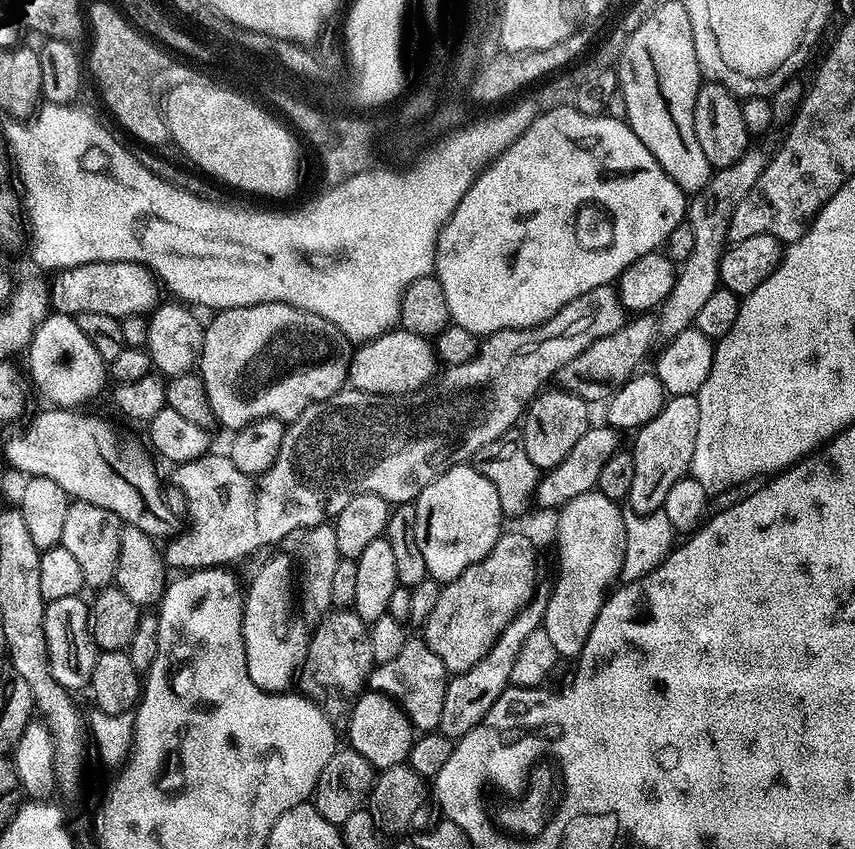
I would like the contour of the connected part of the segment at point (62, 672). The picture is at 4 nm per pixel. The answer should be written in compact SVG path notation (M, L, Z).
M80 596L49 600L44 606L44 633L52 677L64 688L87 689L92 683L98 649L92 637L90 604Z

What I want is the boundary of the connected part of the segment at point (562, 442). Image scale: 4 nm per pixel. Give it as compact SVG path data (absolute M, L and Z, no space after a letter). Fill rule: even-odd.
M564 386L552 387L541 390L522 417L524 449L526 454L530 454L530 462L534 462L534 466L541 470L558 466L558 462L562 462L562 458L574 450L578 438L582 438L582 434L586 434L590 427L589 401L583 400L577 392L571 392Z

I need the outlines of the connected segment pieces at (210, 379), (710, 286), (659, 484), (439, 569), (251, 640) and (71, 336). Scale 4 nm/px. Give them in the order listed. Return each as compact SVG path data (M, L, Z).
M255 304L249 308L222 308L213 316L216 317L210 322L207 321L204 329L204 341L198 361L198 375L202 378L206 388L206 398L210 402L210 410L215 414L216 424L219 427L239 430L250 422L271 416L277 416L280 420L291 422L300 417L313 402L329 400L334 393L341 391L348 384L348 363L352 360L350 344L333 324L326 322L326 318L322 318L318 314L310 314L306 310L295 308L289 304Z
M760 144L749 146L734 162L734 166L726 166L713 171L711 178L702 186L702 190L691 193L686 213L686 223L694 230L694 250L690 250L690 258L679 265L676 274L676 285L672 287L670 294L661 305L658 319L660 321L660 336L671 338L682 334L682 330L693 327L698 318L699 311L710 294L721 287L720 283L720 259L724 256L724 250L728 244L728 227L730 218L734 218L734 210L738 210L738 202L746 198L746 194L762 178L762 170L766 170L770 159L770 148Z
M673 396L665 399L662 410L654 414L646 426L635 429L636 441L630 445L630 451L634 458L634 482L630 485L630 494L626 504L633 512L659 512L666 502L666 494L670 494L674 482L685 479L689 475L694 458L694 442L698 438L698 402L695 396Z
M471 463L455 464L450 470L440 473L434 478L434 482L430 482L430 486L426 486L426 490L422 490L414 503L418 514L418 542L422 546L426 570L429 577L442 586L458 578L462 570L470 570L474 562L482 562L482 558L486 558L486 554L494 550L498 538L502 535L498 490L494 490L494 482L490 482L490 478L482 478L482 474L478 474L478 470Z
M276 554L266 561L245 591L243 640L246 646L247 670L260 689L285 691L299 675L309 648L310 634L300 626L292 626L296 606L296 564L286 554Z
M50 314L34 330L32 341L28 343L26 357L28 356L28 372L32 375L32 380L37 388L49 399L51 405L63 407L69 410L79 409L87 400L92 400L104 388L104 379L110 376L106 361L98 350L94 350L94 342L82 334L75 318Z

